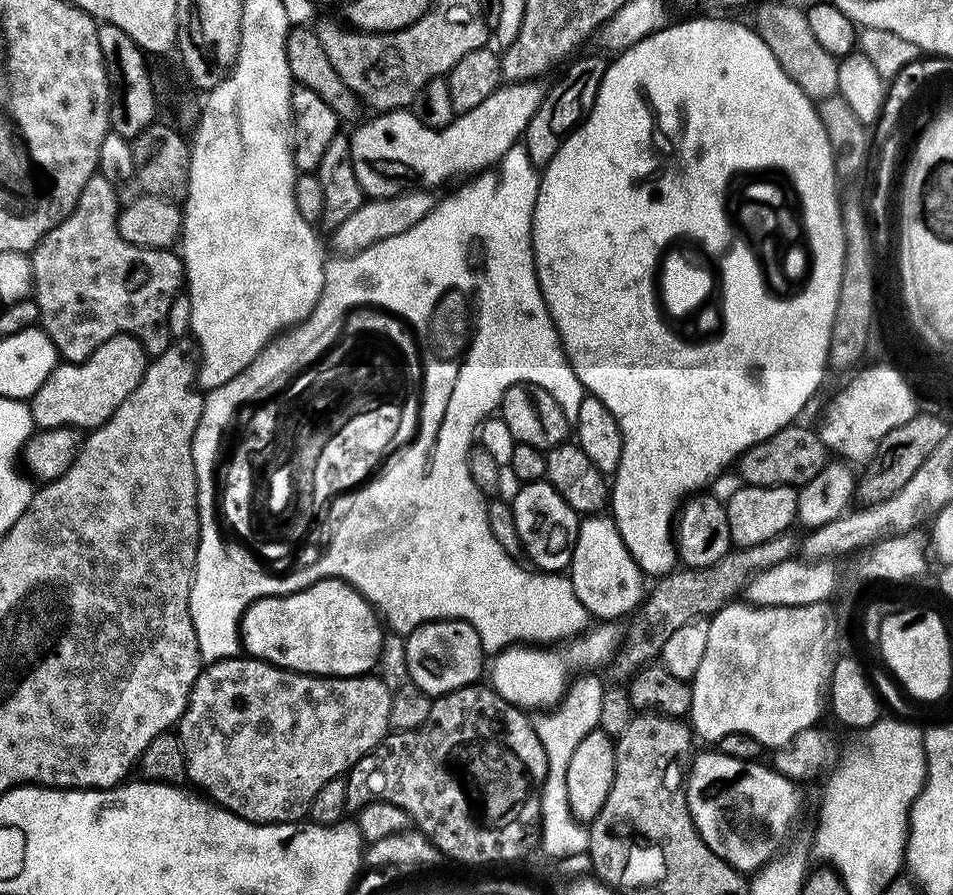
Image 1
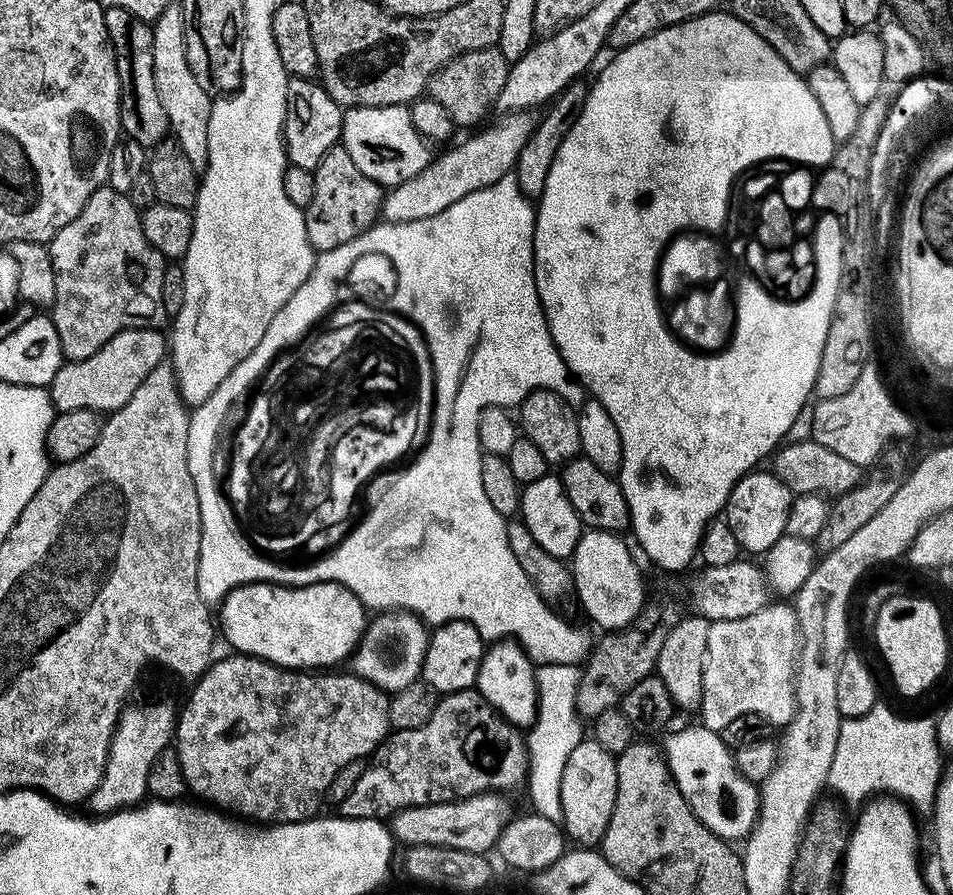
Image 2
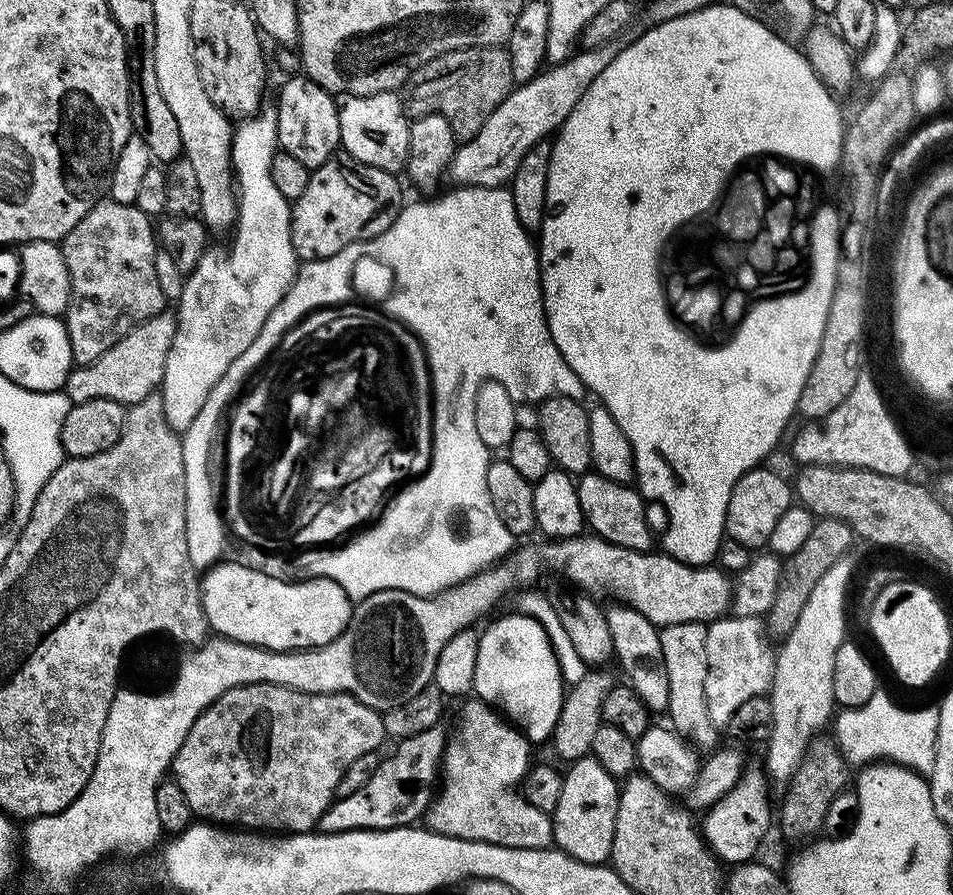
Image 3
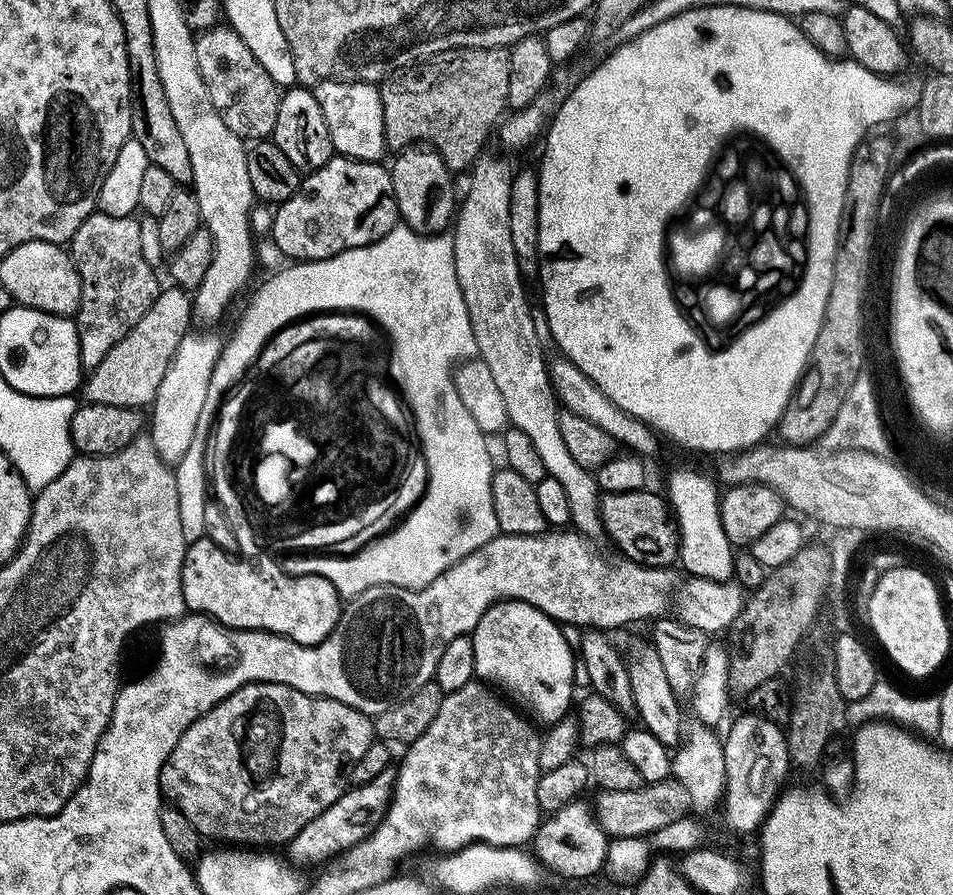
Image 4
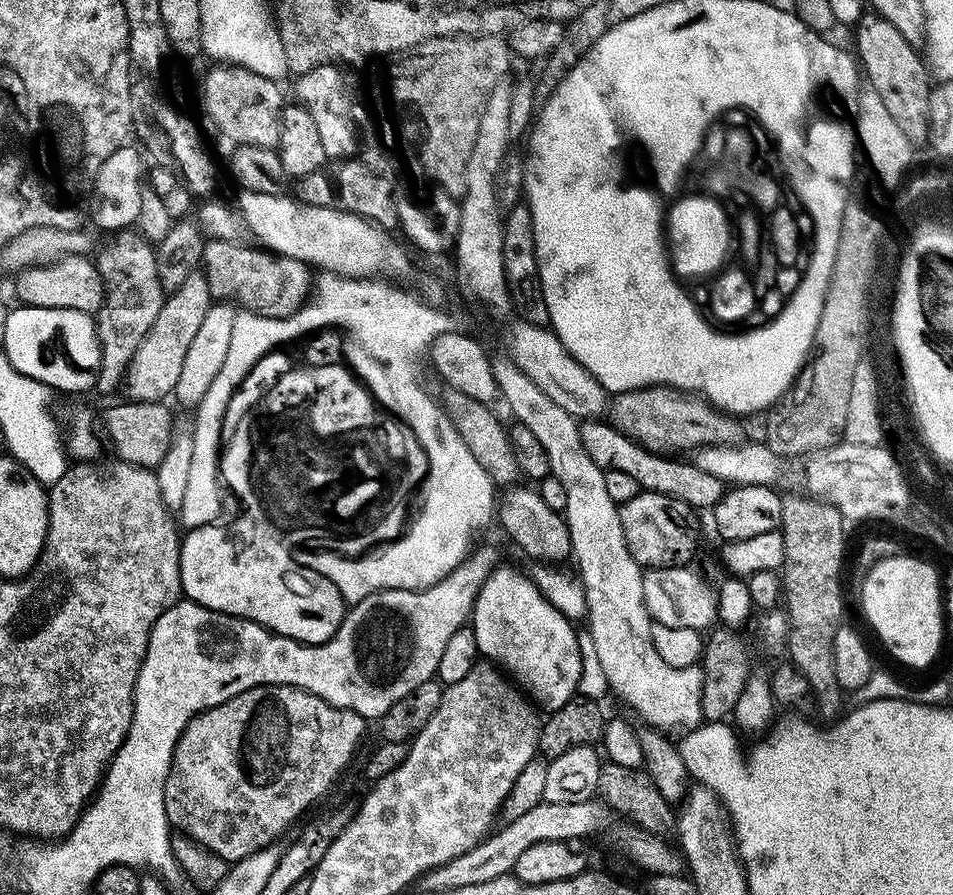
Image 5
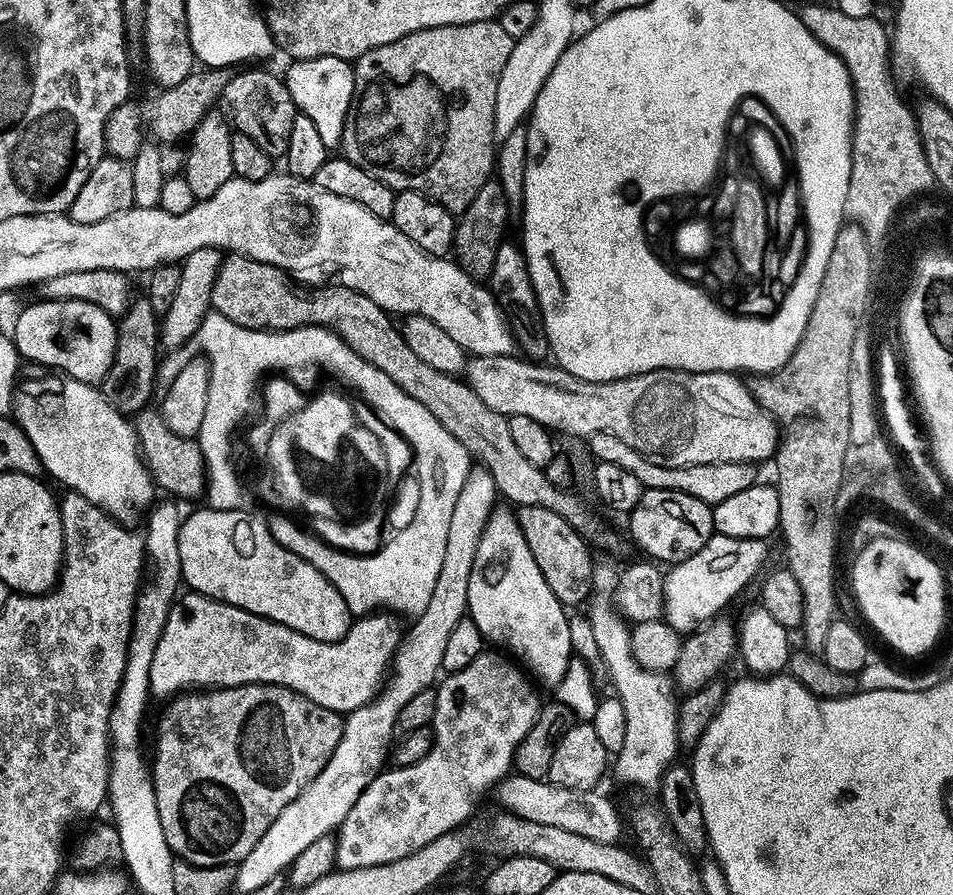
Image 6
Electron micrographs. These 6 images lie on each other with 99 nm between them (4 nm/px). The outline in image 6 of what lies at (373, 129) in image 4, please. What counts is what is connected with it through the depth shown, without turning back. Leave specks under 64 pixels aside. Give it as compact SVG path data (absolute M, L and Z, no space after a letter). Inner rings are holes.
M326 56L314 57L312 60L293 59L288 65L288 73L283 73L282 79L290 90L290 98L296 104L297 113L314 122L318 135L329 150L339 149L346 114L354 94L353 65L342 58Z

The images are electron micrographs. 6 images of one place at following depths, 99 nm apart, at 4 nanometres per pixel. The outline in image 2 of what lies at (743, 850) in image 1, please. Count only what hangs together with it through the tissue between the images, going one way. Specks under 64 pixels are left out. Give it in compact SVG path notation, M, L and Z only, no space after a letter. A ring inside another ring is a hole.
M699 722L671 732L663 737L664 760L672 781L692 807L692 812L719 840L743 841L752 832L754 823L753 781L736 769L733 753L722 742L720 733L711 732Z

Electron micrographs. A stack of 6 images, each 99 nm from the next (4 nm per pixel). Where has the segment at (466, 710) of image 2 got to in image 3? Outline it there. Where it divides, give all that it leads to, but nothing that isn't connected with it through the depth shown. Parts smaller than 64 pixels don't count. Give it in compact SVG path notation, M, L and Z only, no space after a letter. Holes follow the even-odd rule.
M437 726L430 730L422 730L422 734L414 734L399 741L395 745L396 752L381 759L374 774L370 774L370 782L366 782L366 786L354 790L354 794L333 800L331 806L322 814L319 831L330 834L350 830L377 832L415 825L425 815L434 799L432 783L436 778L438 780L446 743L446 732L442 729L443 727Z

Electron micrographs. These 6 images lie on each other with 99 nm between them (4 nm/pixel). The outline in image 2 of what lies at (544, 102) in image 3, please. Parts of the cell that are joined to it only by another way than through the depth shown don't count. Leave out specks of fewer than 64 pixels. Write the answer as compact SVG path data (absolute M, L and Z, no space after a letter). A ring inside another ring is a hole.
M528 110L505 111L489 128L481 127L476 130L481 132L474 133L469 140L461 144L453 143L449 152L441 156L439 153L426 166L426 170L422 170L422 174L414 174L414 178L406 178L406 182L387 189L384 193L383 219L389 224L401 224L434 218L434 214L442 214L446 206L454 206L458 198L466 198L466 194L474 190L489 188L498 182L498 178L509 175L516 167L518 154L522 154L522 146L526 146L536 128L537 117L532 115Z

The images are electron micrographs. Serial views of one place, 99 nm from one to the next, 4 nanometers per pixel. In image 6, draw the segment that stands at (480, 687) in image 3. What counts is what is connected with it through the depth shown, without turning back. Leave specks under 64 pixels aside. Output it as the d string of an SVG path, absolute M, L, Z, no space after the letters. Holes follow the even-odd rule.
M503 507L492 509L485 529L478 538L473 569L470 570L467 615L478 626L481 636L489 645L509 648L504 650L511 653L541 685L555 686L562 682L568 663L574 657L568 625L569 613L565 605L554 598L554 590L546 586L546 578L542 578L542 570L538 570L538 562L534 562L534 554L530 554L530 546L526 546L526 538L522 534L522 526L518 526L515 511L511 507Z

